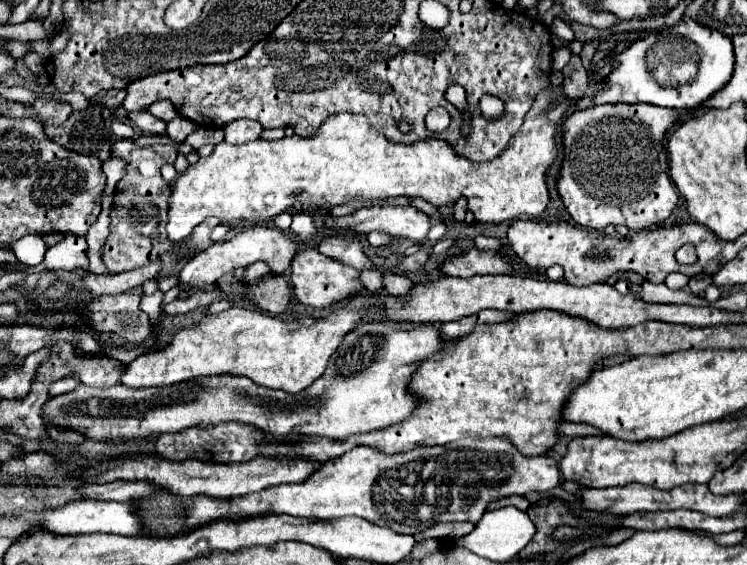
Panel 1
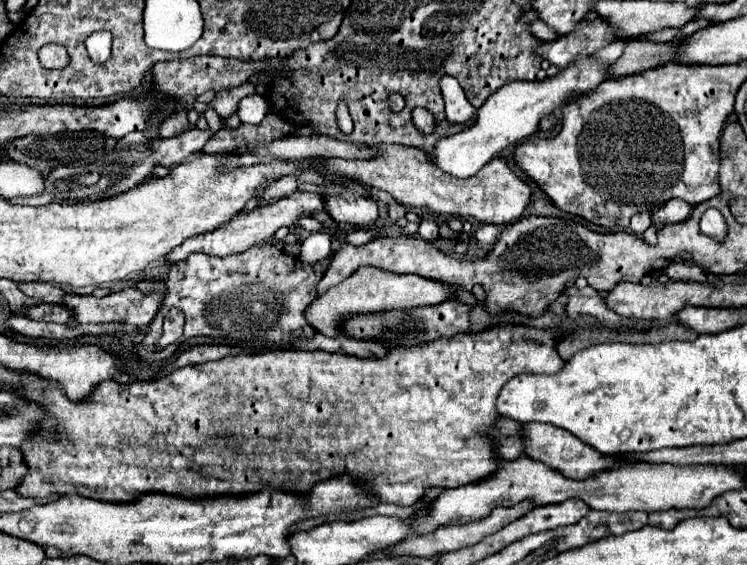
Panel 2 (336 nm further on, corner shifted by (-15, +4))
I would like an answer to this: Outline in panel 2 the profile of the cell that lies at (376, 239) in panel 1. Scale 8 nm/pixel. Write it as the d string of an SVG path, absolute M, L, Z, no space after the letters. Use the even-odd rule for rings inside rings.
M351 182L339 196L327 196L327 212L335 222L347 222L355 226L373 226L379 220L379 206L373 200L363 198L363 186Z

